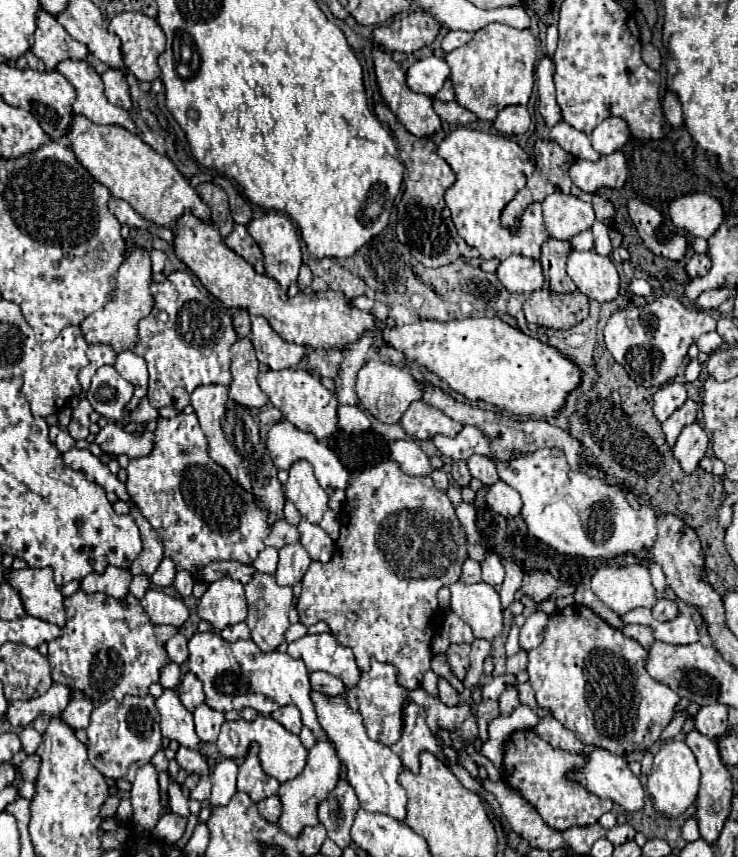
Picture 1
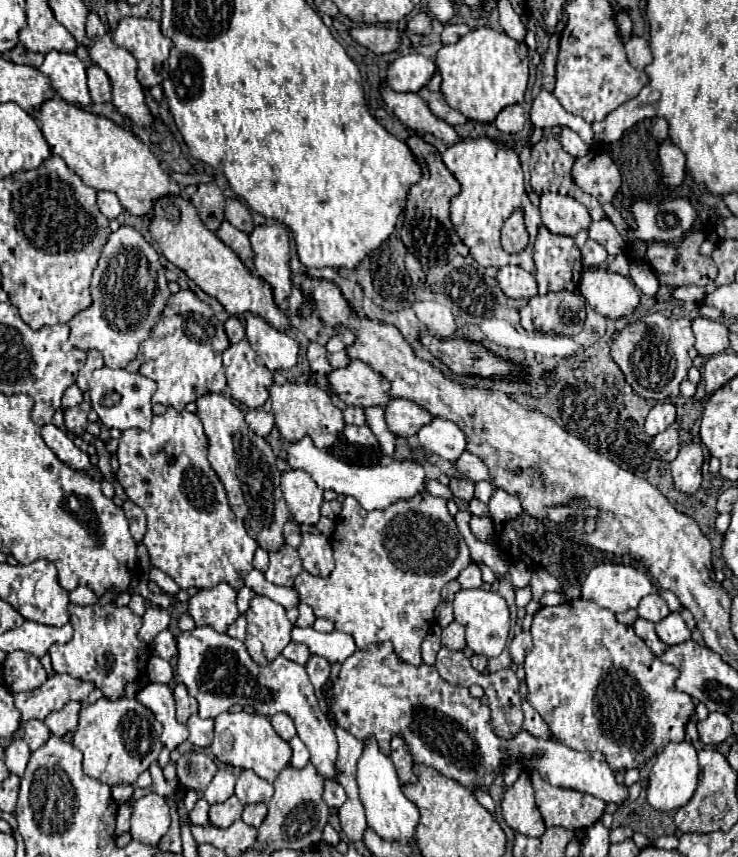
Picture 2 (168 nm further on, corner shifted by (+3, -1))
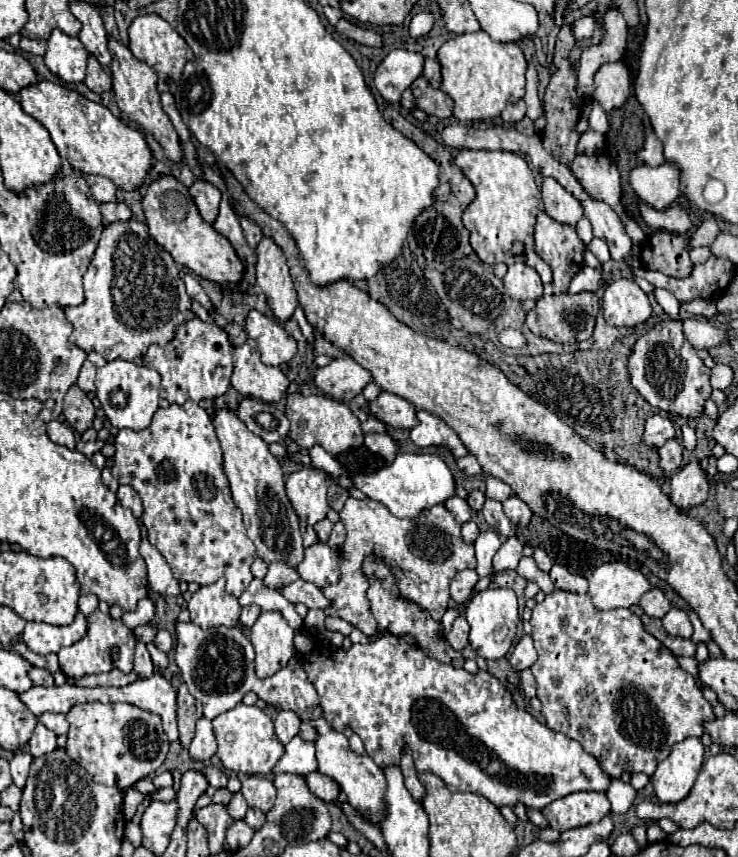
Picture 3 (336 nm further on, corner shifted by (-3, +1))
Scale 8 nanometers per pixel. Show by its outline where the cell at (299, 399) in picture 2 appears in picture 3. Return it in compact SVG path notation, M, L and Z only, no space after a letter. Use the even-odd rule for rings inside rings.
M293 393L293 395L287 395L285 413L291 423L289 439L293 439L303 451L311 449L311 445L321 445L327 453L339 455L363 443L363 431L359 429L359 419L351 413L351 409L345 403L333 397L315 395L315 393L303 397L301 393Z

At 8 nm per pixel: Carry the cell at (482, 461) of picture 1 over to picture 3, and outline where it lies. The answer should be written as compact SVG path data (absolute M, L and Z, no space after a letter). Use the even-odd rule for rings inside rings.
M465 455L465 457L457 459L457 467L461 471L465 471L467 475L479 475L479 473L483 473L483 469L481 469L479 461L475 459L475 455Z

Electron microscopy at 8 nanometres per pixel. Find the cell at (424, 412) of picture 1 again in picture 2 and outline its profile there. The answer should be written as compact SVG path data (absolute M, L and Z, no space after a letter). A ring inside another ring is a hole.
M389 399L385 405L385 423L393 435L413 437L433 417L409 399Z

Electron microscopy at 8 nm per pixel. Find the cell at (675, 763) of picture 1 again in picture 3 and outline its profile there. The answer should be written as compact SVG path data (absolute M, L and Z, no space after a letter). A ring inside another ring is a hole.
M687 737L673 745L669 757L657 765L651 777L655 795L661 803L679 803L689 795L699 775L703 755L705 747L697 737Z

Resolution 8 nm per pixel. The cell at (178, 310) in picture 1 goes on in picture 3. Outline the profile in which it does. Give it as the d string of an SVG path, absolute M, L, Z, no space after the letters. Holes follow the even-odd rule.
M199 317L187 319L177 325L175 337L167 345L151 345L143 357L143 365L155 369L161 375L161 397L169 403L183 405L187 399L199 403L201 399L215 399L229 389L233 373L233 345L227 333L215 325L201 321Z

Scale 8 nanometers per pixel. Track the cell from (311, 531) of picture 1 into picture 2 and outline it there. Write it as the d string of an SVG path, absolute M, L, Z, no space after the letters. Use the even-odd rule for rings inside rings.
M303 533L303 541L299 545L299 557L303 561L303 569L317 577L327 577L335 563L333 563L333 551L331 541L325 535L311 535Z

